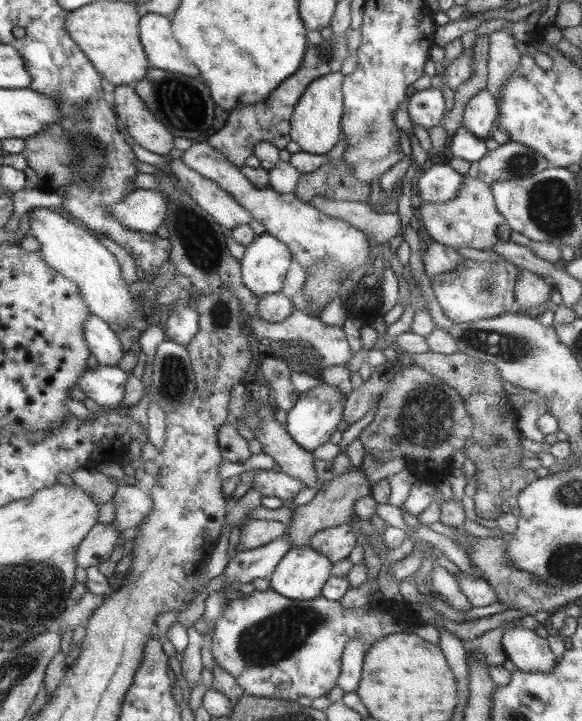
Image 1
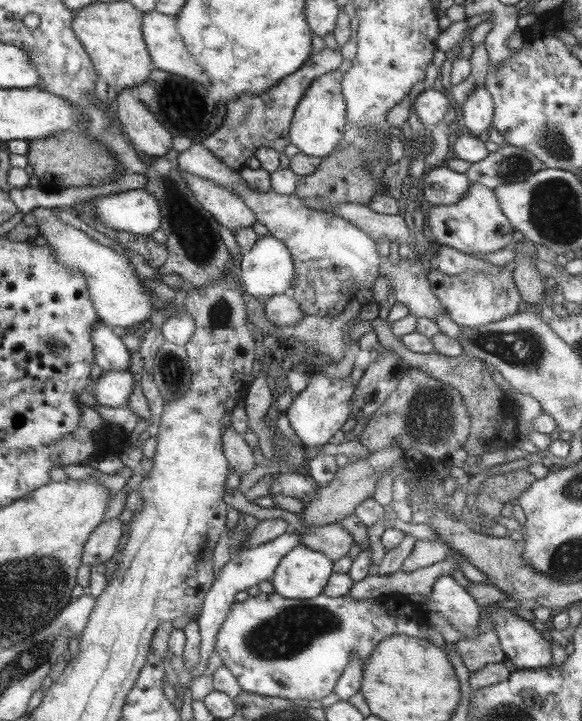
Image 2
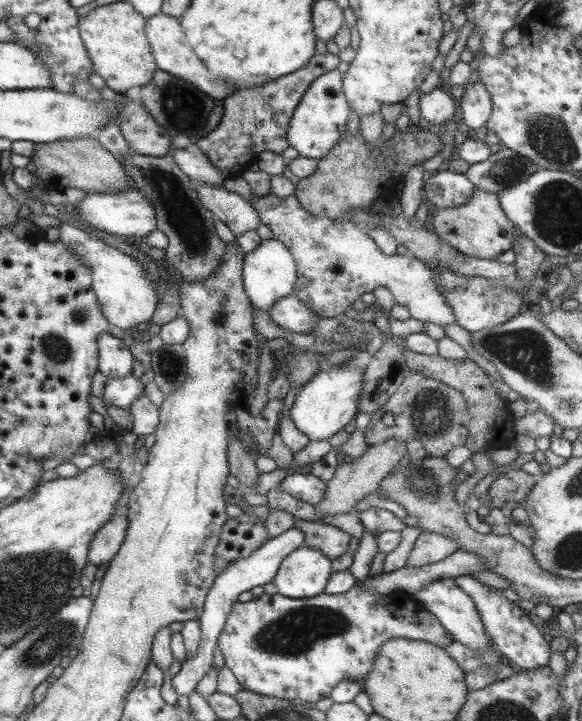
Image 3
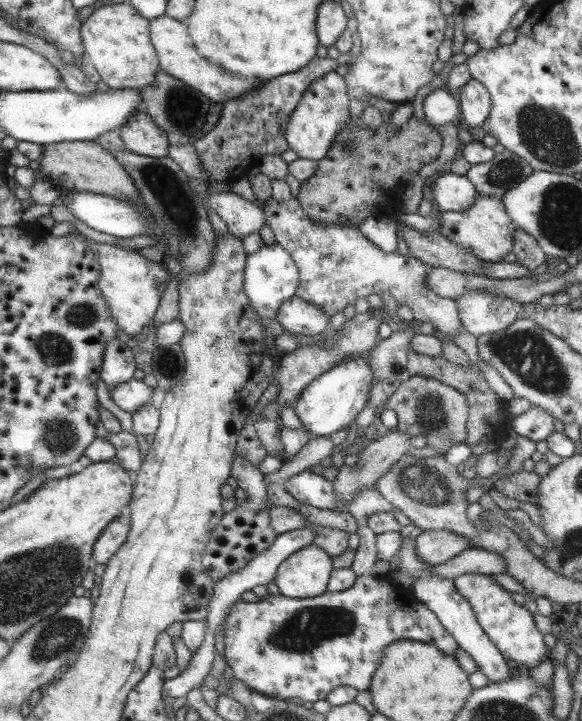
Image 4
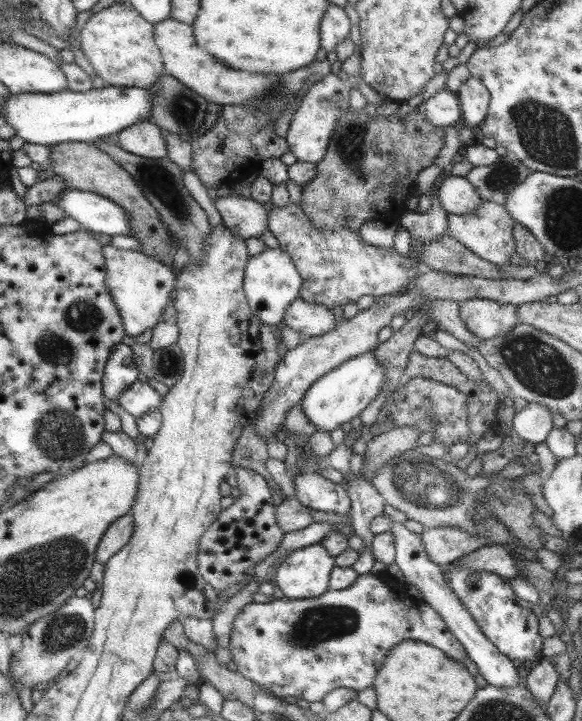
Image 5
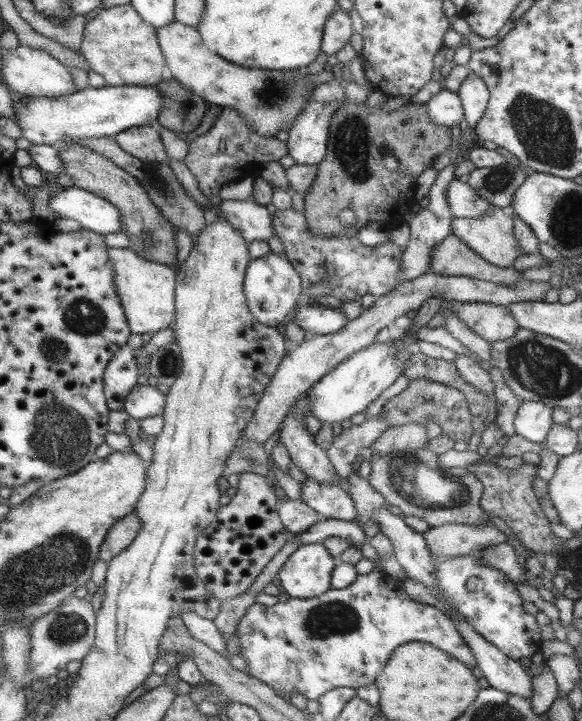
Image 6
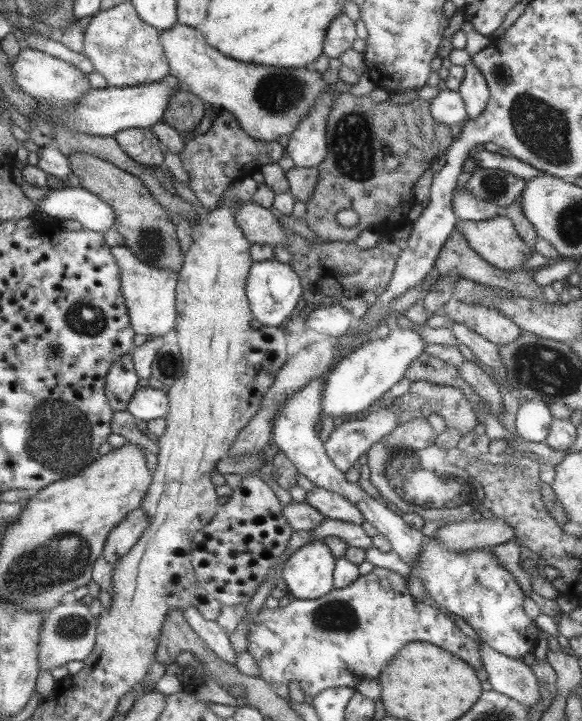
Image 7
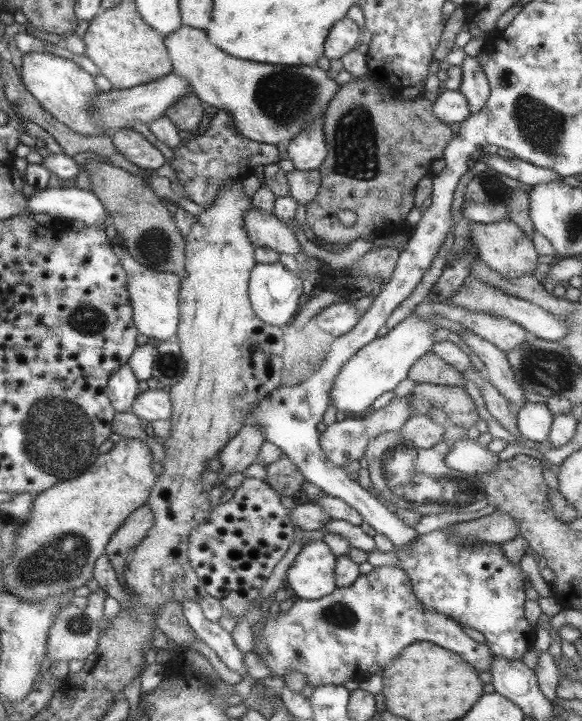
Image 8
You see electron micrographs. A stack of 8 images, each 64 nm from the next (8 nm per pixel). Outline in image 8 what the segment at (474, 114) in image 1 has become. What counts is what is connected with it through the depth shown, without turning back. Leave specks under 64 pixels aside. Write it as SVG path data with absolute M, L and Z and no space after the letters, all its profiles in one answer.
M465 55L460 69L462 70L462 78L458 92L467 101L470 114L475 114L483 108L489 97L489 84L476 57L471 58Z

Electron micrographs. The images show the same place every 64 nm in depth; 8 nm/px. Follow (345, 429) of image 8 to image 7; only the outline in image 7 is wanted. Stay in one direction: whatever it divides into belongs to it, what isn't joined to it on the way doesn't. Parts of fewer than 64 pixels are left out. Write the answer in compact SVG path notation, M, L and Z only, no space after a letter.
M377 408L366 417L348 420L334 427L331 435L323 441L326 456L344 476L353 477L353 464L369 449L373 443L383 439L393 428L399 426L399 418L386 408Z

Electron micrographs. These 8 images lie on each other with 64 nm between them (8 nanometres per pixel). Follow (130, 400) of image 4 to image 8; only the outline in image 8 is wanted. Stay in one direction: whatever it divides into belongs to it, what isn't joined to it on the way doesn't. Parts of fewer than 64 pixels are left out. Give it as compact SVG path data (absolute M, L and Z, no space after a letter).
M162 388L140 392L131 403L130 410L140 419L141 423L168 420L171 412L168 391Z

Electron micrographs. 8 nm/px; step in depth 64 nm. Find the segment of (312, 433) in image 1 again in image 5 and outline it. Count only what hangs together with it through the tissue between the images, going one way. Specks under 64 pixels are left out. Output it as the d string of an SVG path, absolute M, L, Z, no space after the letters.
M372 350L359 354L317 378L300 400L301 412L316 431L330 433L353 420L379 393L383 381L382 368L376 363Z

